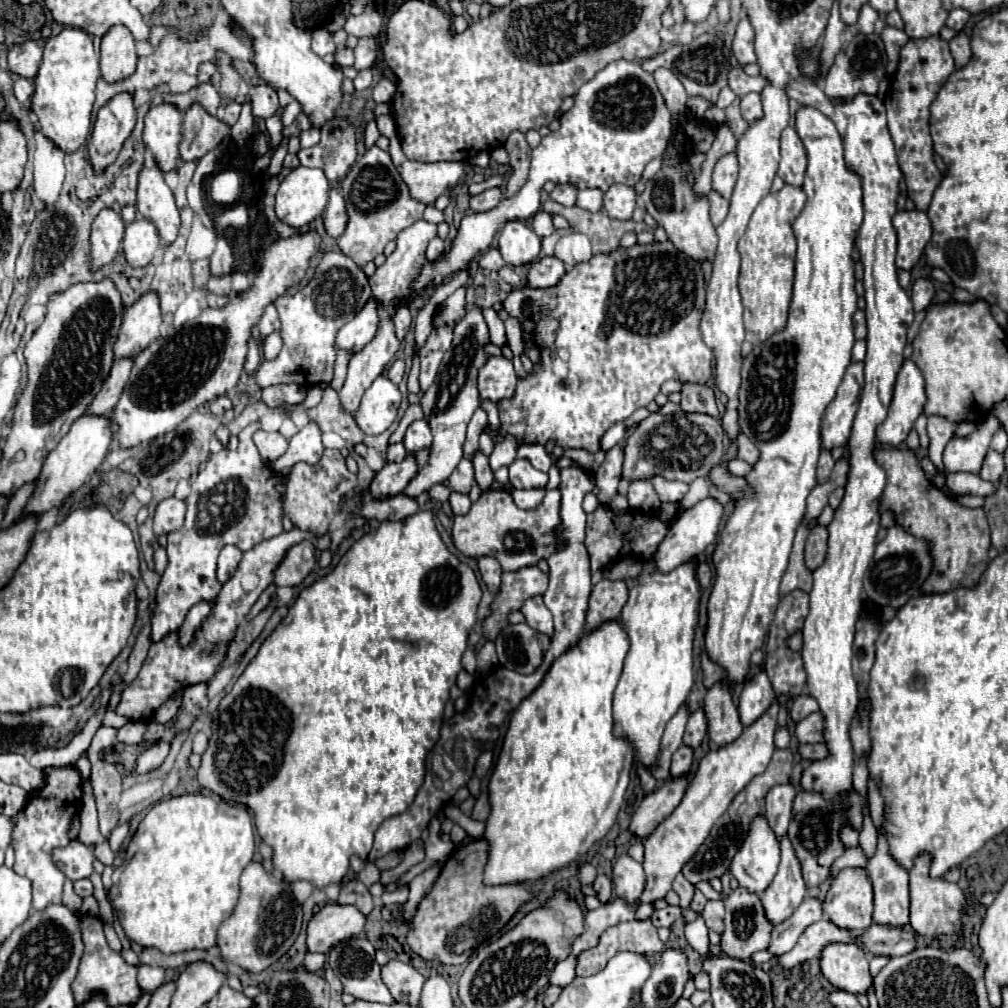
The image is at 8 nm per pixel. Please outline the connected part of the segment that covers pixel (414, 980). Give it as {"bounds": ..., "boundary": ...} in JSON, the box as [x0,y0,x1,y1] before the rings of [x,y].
{"bounds":[382,959,426,1005],"boundary":[[[392,959],[388,965],[382,967],[382,981],[386,983],[392,997],[396,997],[398,1003],[418,1005],[426,977],[418,973],[412,965]]]}

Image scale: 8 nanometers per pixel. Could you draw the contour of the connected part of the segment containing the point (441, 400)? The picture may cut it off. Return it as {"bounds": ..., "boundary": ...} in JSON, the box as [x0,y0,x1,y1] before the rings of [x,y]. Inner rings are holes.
{"bounds":[404,307,490,497],"boundary":[[[472,307],[462,321],[454,327],[454,339],[452,347],[444,353],[440,371],[436,375],[436,381],[432,387],[422,395],[420,407],[424,411],[424,419],[428,421],[432,429],[432,445],[430,445],[430,457],[426,465],[420,469],[420,473],[410,481],[404,495],[418,497],[420,493],[428,491],[432,485],[442,483],[450,477],[450,473],[456,469],[456,465],[462,459],[462,445],[466,439],[466,425],[472,417],[472,413],[480,407],[480,395],[476,387],[476,377],[480,367],[488,361],[488,355],[484,353],[484,347],[490,343],[488,337],[488,325],[484,321],[482,309]]]}

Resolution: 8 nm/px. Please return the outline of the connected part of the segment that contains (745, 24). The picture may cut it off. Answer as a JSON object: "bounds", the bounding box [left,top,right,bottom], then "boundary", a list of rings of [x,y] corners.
{"bounds":[732,17,756,65],"boundary":[[[746,17],[740,19],[738,29],[736,29],[736,37],[732,43],[732,51],[736,55],[736,59],[740,61],[740,65],[748,65],[748,63],[756,63],[756,53],[754,53],[754,33],[752,33],[752,25]]]}

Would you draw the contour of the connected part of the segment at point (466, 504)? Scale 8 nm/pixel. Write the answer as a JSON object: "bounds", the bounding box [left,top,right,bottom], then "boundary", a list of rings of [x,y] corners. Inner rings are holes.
{"bounds":[452,493,472,515],"boundary":[[[452,493],[452,511],[454,511],[454,515],[468,513],[470,511],[470,505],[472,505],[472,501],[468,499],[468,495]]]}

